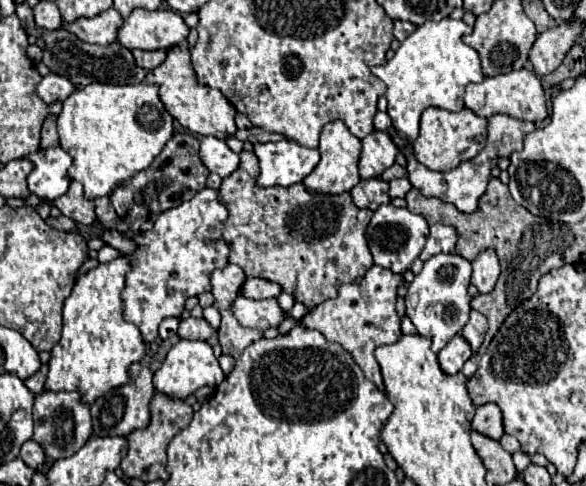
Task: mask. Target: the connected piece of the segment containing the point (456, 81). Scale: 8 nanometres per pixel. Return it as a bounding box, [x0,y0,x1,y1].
[372,18,484,140]

